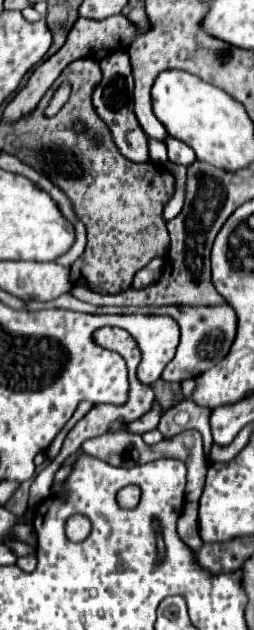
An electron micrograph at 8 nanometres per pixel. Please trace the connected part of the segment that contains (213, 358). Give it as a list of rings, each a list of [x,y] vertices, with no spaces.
[[[228,304],[218,306],[156,306],[156,314],[172,316],[182,330],[182,342],[178,344],[176,356],[168,362],[162,372],[166,382],[182,382],[186,378],[196,378],[216,366],[224,354],[228,354],[230,344],[236,334],[236,312]]]

